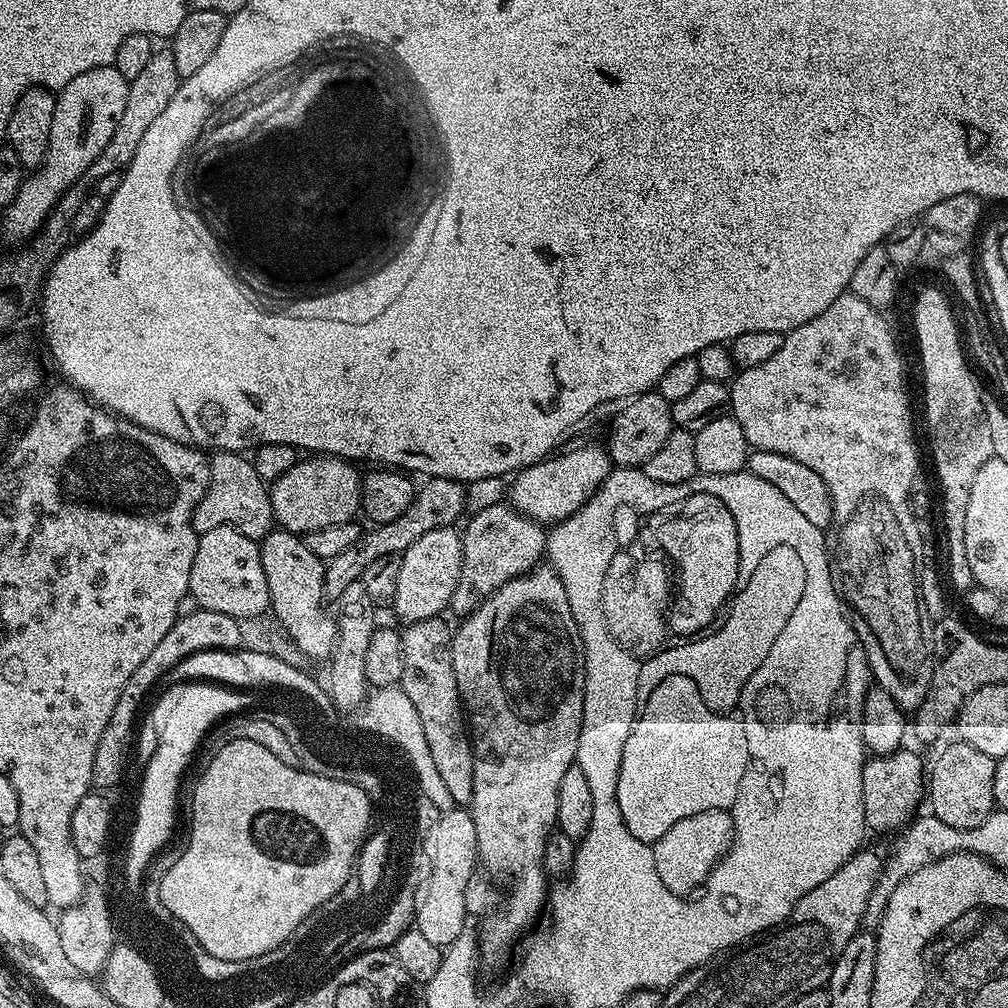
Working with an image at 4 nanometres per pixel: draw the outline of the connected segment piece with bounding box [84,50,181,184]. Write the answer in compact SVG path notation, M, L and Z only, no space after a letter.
M166 50L164 52L155 51L149 62L146 62L145 69L138 74L137 78L129 81L126 107L122 112L121 121L118 122L118 129L114 130L110 142L107 143L102 153L98 154L98 158L87 168L84 175L85 181L88 180L90 184L96 184L104 176L112 173L120 174L127 168L151 123L162 114L163 110L166 110L167 103L174 98L180 81L181 76L177 74L172 54Z

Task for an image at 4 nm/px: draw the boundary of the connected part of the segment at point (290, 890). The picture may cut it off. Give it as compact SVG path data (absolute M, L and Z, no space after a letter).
M232 740L228 744L220 744L215 751L214 762L207 767L203 784L200 784L200 789L196 792L196 821L192 823L196 832L192 832L192 848L188 848L184 860L180 859L180 864L175 864L168 872L168 879L164 880L163 895L168 908L172 908L172 914L185 924L210 954L226 960L254 959L282 946L294 934L298 926L297 920L300 920L308 909L315 908L324 897L331 896L332 892L340 887L344 876L347 876L348 864L351 864L356 844L359 844L360 833L364 831L367 809L364 796L361 796L362 789L358 786L346 781L319 780L313 776L302 776L289 771L280 764L280 758L276 758L258 742Z

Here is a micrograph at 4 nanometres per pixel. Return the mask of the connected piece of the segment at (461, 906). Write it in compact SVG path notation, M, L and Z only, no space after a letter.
M453 806L449 812L442 812L441 816L440 823L436 824L436 828L432 828L432 833L428 836L426 851L430 866L417 891L414 926L428 941L447 946L454 942L454 938L458 938L458 934L466 931L467 924L464 923L469 923L470 920L466 910L466 885L478 872L478 834L474 831L474 818L467 807Z

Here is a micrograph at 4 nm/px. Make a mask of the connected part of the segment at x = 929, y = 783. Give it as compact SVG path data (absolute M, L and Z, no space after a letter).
M955 742L936 761L931 761L926 776L926 800L932 803L931 815L938 817L946 826L977 828L994 810L994 770L996 760L974 750L974 746Z

